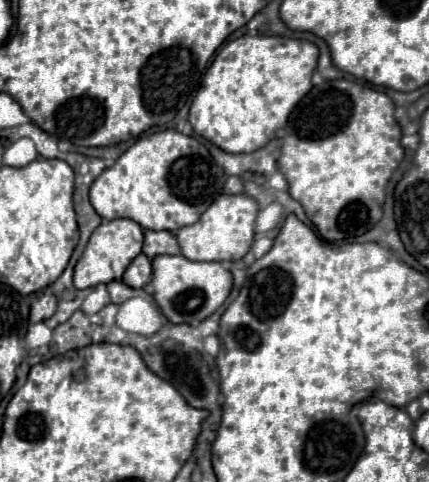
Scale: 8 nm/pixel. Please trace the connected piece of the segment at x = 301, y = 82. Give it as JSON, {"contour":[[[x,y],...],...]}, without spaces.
{"contour":[[[242,35],[228,41],[216,53],[206,71],[204,83],[198,89],[190,107],[192,129],[224,149],[226,153],[252,153],[274,139],[276,129],[284,127],[292,109],[312,89],[312,73],[318,63],[318,47],[306,39],[290,39],[280,35]]]}

